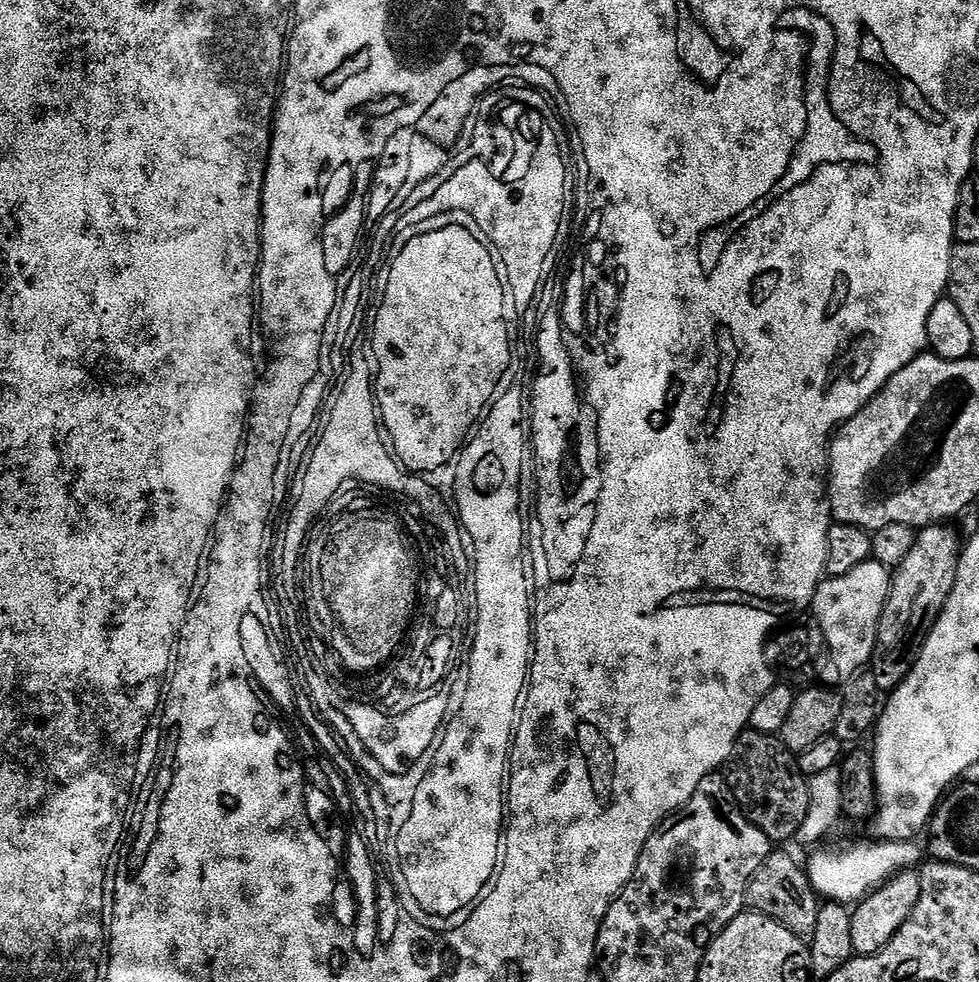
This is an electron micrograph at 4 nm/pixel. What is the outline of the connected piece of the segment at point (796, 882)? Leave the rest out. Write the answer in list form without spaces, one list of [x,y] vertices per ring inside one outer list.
[[[773,850],[758,866],[758,870],[750,878],[748,889],[744,895],[744,903],[751,911],[761,912],[772,920],[777,920],[790,934],[794,934],[799,940],[811,942],[814,938],[814,929],[818,923],[818,910],[821,901],[812,884],[808,881],[808,873],[788,852]]]

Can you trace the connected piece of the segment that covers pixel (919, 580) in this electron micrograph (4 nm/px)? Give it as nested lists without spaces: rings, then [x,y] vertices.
[[[947,523],[930,524],[917,531],[914,550],[892,572],[892,585],[888,601],[882,610],[878,626],[876,649],[872,655],[870,671],[878,682],[881,693],[897,688],[910,674],[916,653],[922,650],[934,622],[942,614],[956,581],[956,567],[960,565],[962,536]]]

